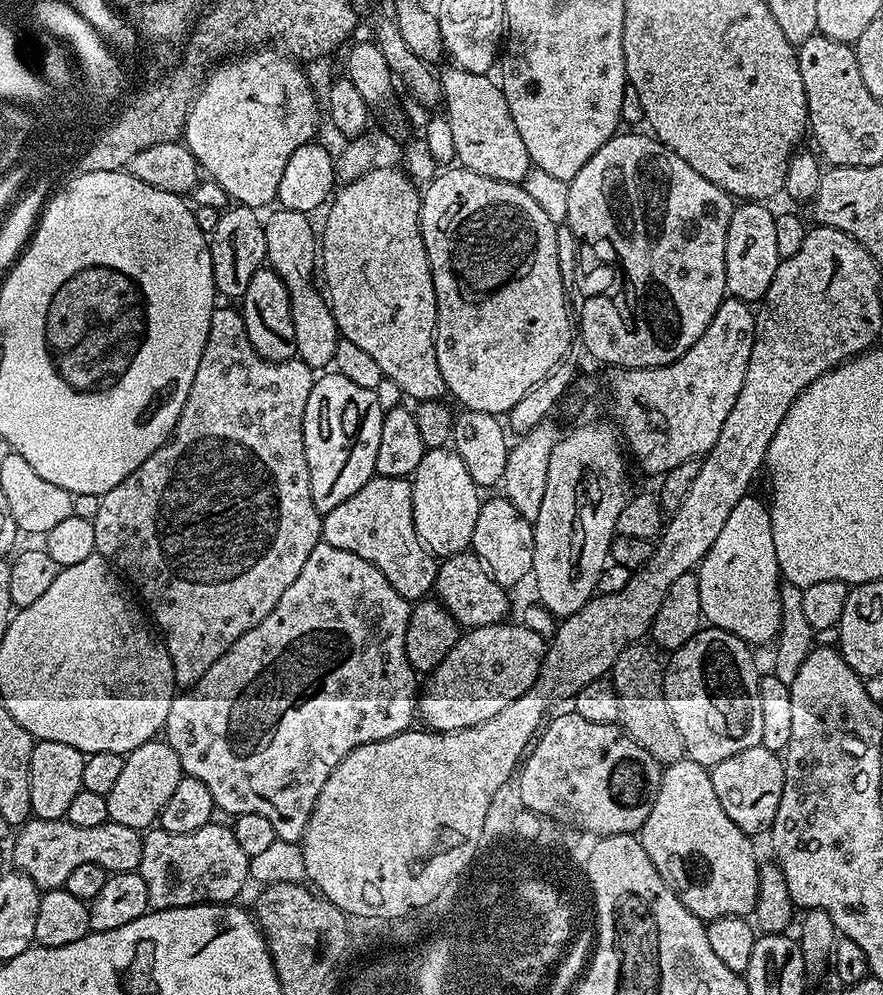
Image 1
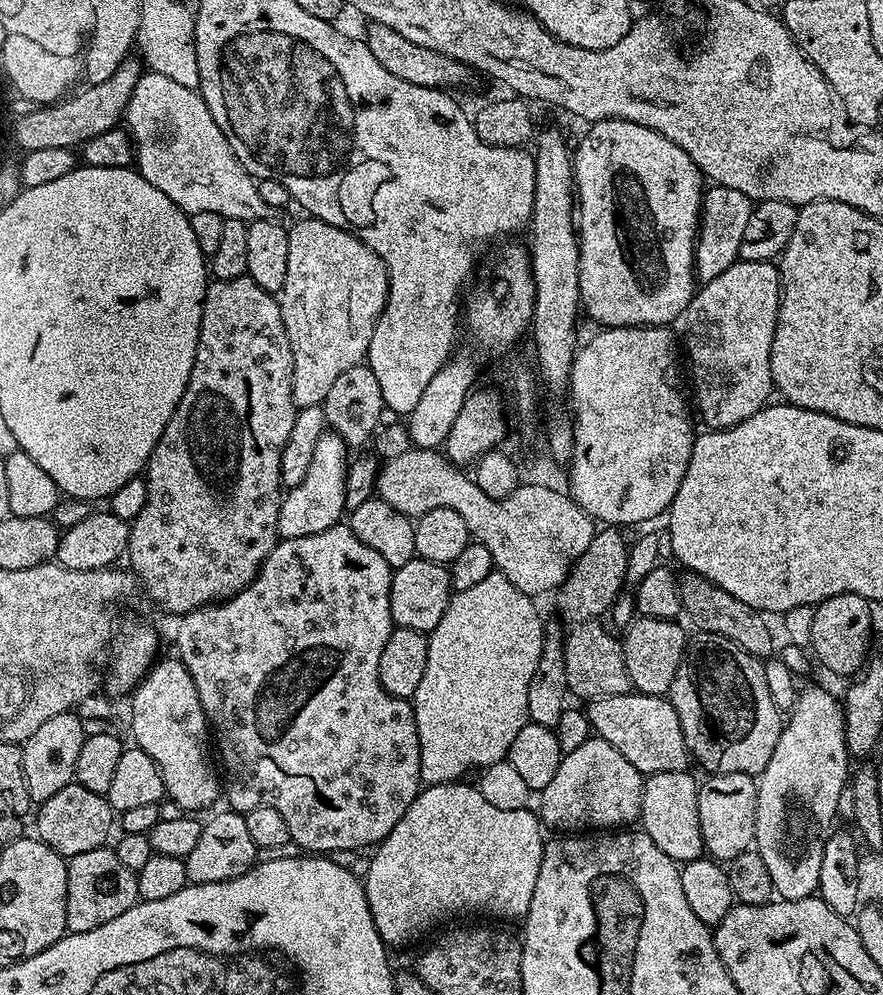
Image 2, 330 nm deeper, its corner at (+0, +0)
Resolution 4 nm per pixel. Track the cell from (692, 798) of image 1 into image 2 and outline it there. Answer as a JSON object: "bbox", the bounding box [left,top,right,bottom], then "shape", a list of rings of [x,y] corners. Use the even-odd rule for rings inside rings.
{"bbox":[640,770,705,862],"shape":[[[688,770],[663,772],[647,777],[640,807],[642,831],[652,839],[654,846],[658,846],[658,850],[662,850],[662,854],[677,862],[698,860],[705,855],[698,822],[698,780],[690,773]]]}

